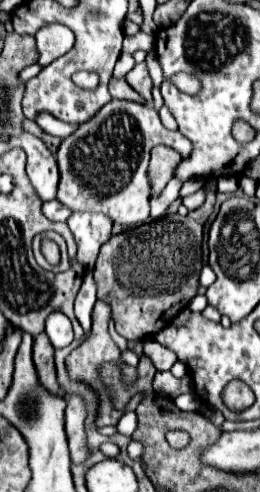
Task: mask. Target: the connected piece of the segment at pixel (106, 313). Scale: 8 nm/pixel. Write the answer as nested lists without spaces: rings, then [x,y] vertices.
[[[98,300],[92,312],[90,336],[66,358],[66,368],[70,378],[84,380],[90,386],[94,386],[94,382],[98,380],[98,368],[104,362],[114,362],[116,366],[120,366],[122,374],[128,376],[130,366],[122,362],[122,352],[118,350],[118,346],[112,342],[108,334],[110,314],[112,310],[108,308],[108,304],[104,304],[104,300]]]

